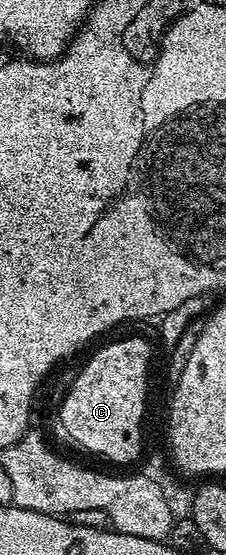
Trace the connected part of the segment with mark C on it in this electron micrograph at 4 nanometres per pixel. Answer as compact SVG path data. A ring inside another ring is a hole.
M128 336L98 349L81 366L76 381L69 386L60 404L60 424L78 447L116 464L128 464L139 458L140 447L144 444L144 403L148 400L148 363L151 360L151 346L140 336Z

